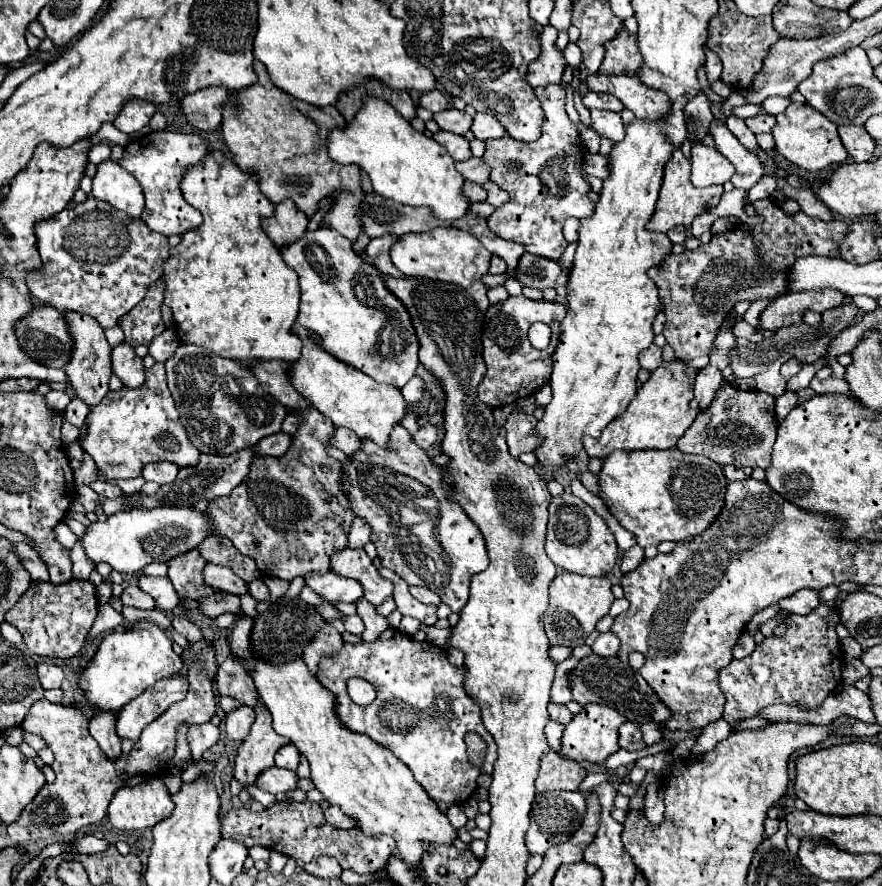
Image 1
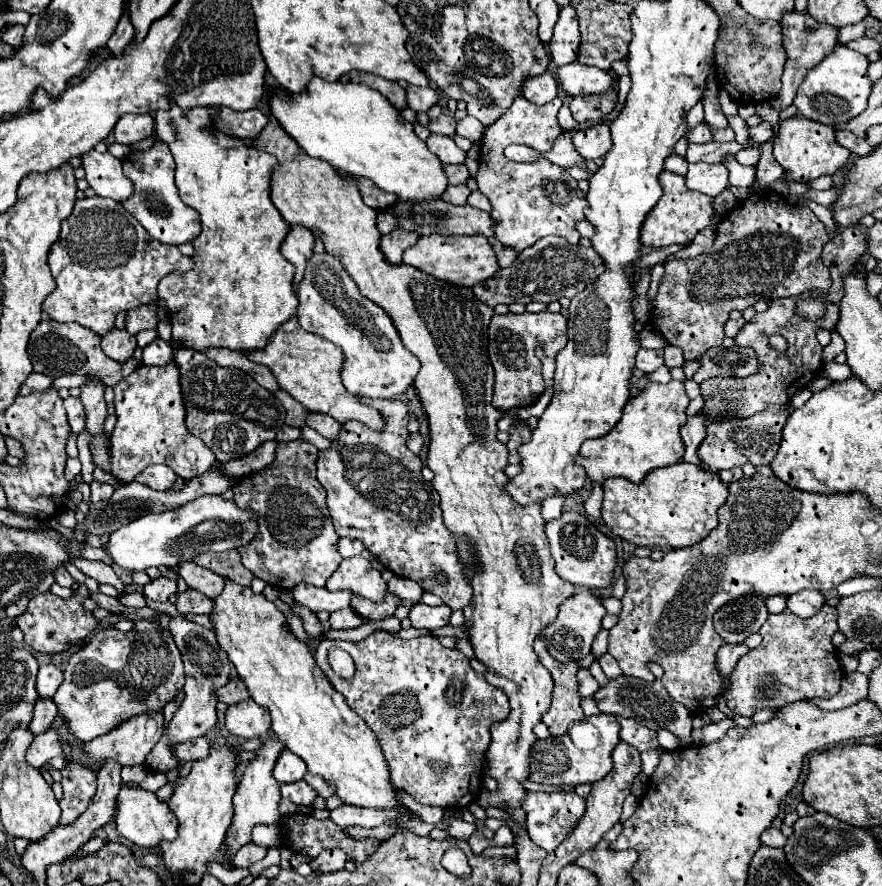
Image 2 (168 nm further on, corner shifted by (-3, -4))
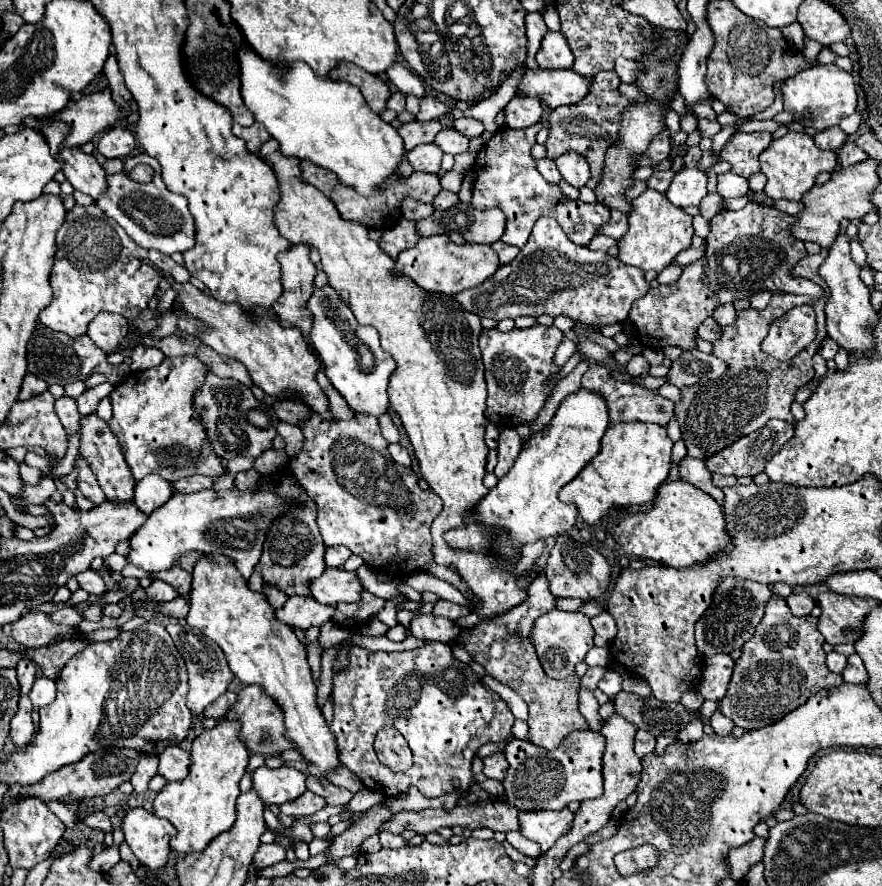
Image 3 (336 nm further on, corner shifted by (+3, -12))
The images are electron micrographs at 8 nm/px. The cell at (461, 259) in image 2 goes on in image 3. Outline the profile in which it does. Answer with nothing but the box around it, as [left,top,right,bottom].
[392,236,500,296]

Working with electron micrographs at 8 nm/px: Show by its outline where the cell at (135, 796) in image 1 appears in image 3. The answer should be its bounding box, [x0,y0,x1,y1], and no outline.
[122,808,176,870]

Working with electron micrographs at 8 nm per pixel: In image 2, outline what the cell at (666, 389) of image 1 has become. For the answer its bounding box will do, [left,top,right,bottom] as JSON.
[576,382,690,484]

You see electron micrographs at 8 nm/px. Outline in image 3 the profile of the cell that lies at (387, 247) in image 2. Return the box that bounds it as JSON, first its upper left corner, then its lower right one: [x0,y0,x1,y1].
[378,218,420,258]

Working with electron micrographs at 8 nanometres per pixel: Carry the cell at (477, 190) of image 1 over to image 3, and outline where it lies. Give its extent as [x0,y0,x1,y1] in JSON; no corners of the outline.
[432,190,460,210]

